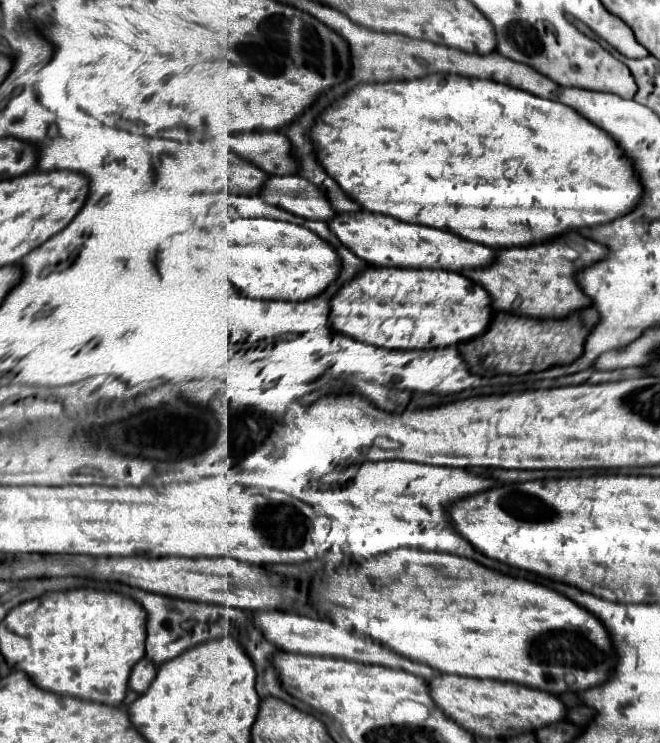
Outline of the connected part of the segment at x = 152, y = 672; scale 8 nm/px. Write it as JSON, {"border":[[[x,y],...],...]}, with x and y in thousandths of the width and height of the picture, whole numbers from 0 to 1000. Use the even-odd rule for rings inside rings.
{"border":[[[217,884],[214,890],[205,892],[205,898],[202,898],[202,903],[198,903],[195,927],[205,930],[208,935],[217,935],[217,933],[226,927],[226,922],[232,919],[235,908],[238,908],[238,898],[235,898],[223,884]]]}

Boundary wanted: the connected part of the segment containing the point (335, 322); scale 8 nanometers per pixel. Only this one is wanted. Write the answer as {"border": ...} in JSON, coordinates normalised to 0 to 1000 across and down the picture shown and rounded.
{"border":[[[556,357],[538,376],[526,378],[498,405],[498,435],[508,445],[583,470],[653,470],[692,464],[732,448],[744,435],[744,402],[729,384],[689,365],[662,362],[580,362]]]}

